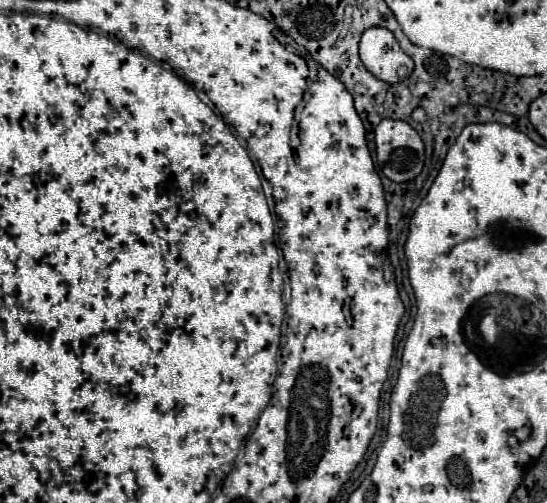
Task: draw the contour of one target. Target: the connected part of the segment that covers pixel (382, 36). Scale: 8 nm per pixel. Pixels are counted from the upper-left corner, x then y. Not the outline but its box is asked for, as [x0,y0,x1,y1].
[359,28,413,84]

